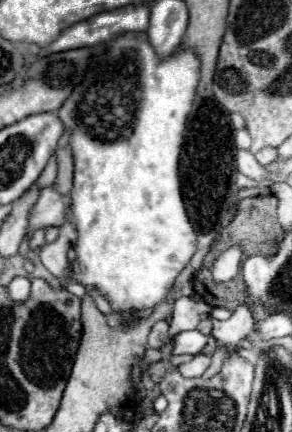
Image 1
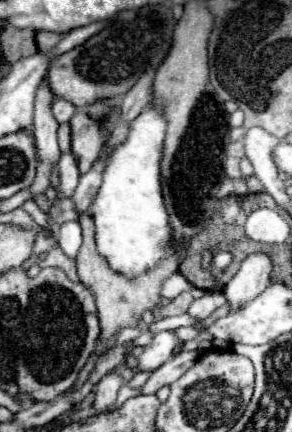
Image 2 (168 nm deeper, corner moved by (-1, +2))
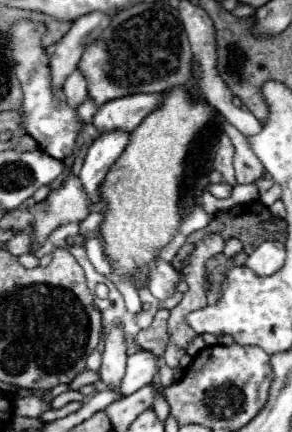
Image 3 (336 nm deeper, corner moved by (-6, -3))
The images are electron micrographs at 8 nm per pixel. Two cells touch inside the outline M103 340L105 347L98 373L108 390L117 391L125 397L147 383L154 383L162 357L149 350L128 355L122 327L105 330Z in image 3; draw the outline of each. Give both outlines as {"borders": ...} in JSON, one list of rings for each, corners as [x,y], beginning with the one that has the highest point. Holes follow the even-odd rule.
{"borders":[[[[112,327],[103,334],[104,349],[101,367],[98,373],[107,384],[108,390],[121,385],[125,375],[128,353],[122,327]]],[[[142,350],[128,355],[125,375],[123,375],[121,385],[117,386],[114,391],[125,397],[137,392],[147,383],[154,383],[154,376],[158,375],[158,368],[162,360],[162,357],[153,354],[149,350]]]]}

